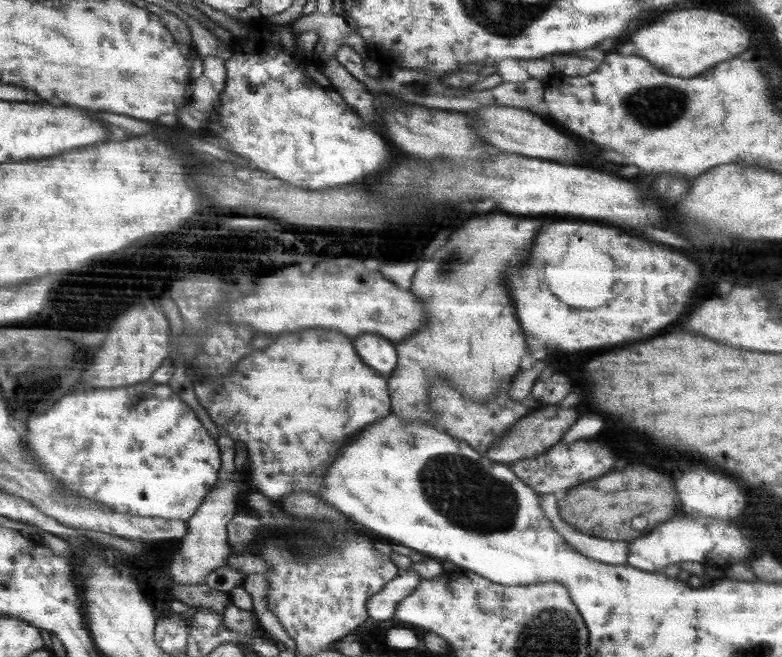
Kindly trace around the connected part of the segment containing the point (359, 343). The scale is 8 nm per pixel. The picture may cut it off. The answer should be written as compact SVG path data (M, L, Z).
M363 334L353 338L359 356L382 376L389 378L398 365L396 343L380 335Z

